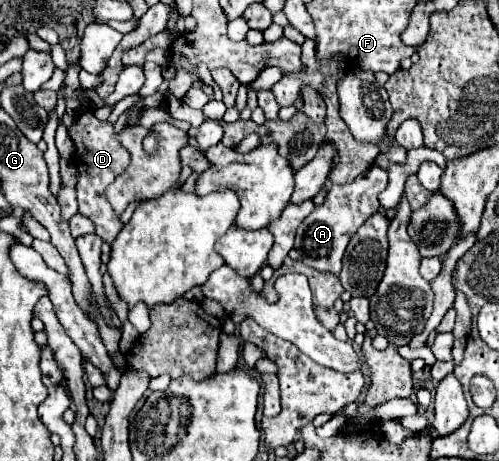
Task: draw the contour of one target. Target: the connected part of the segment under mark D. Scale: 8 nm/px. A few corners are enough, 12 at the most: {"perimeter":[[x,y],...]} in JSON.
{"perimeter":[[91,113],[69,129],[79,213],[113,243],[123,225],[105,187],[129,157]]}

